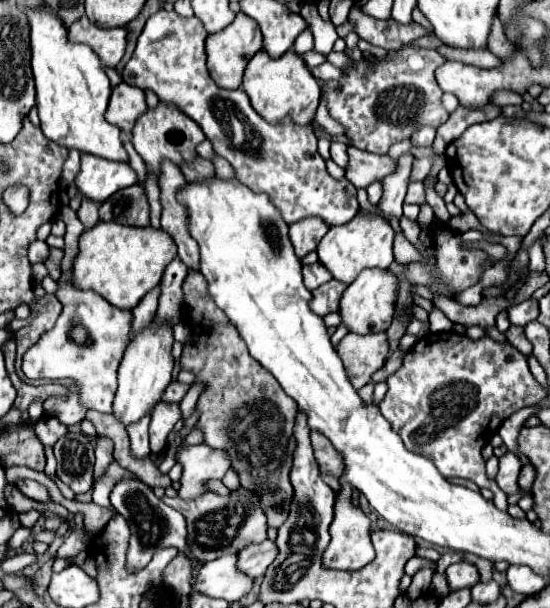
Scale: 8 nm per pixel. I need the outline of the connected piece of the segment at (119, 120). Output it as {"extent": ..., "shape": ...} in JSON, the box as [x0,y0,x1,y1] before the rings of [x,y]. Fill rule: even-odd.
{"extent":[106,83,148,133],"shape":[[[120,83],[110,97],[106,119],[120,127],[124,133],[130,133],[138,121],[148,111],[146,93],[138,87],[130,87],[126,83]]]}

